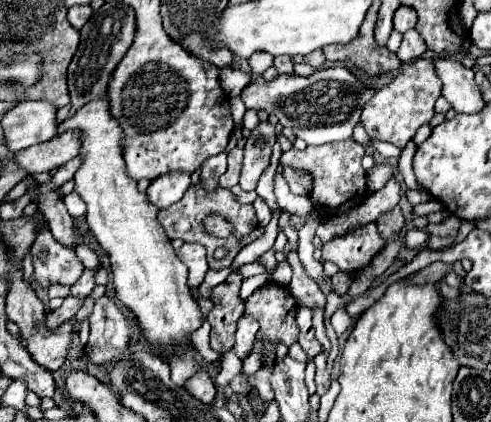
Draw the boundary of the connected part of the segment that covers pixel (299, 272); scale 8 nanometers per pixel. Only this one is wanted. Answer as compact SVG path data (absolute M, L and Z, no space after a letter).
M296 249L290 251L288 263L290 263L292 271L294 271L292 281L290 281L290 293L292 293L294 297L298 297L300 301L304 301L306 307L312 307L312 305L324 307L324 305L326 305L326 297L322 295L322 291L318 289L318 285L306 275L304 265L300 263Z

